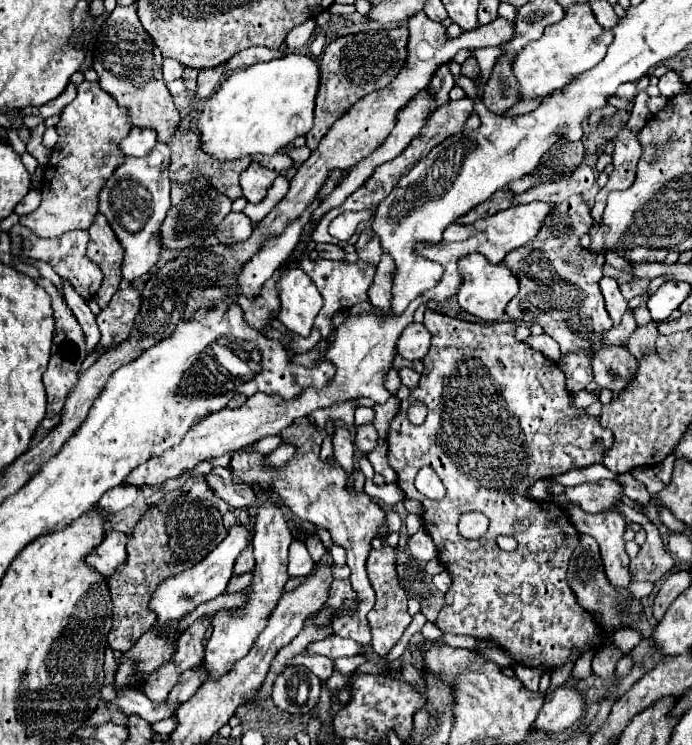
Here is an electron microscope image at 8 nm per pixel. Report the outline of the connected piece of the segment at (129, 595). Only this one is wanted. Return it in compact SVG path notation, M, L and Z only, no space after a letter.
M167 494L161 504L147 510L129 536L125 564L121 564L113 576L107 576L113 602L113 626L107 640L109 646L113 650L127 652L145 632L149 632L155 624L155 614L149 610L149 598L157 584L193 568L197 560L203 560L225 536L227 530L223 526L221 512L209 500L195 500L187 494Z

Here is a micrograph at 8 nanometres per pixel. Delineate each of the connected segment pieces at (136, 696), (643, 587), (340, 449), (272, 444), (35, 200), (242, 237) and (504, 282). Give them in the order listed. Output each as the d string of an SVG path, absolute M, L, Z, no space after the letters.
M131 688L117 692L115 704L127 716L139 714L143 720L149 720L149 724L163 720L163 718L171 718L171 716L175 716L175 710L177 710L175 706L169 706L167 702L163 702L163 704L159 704L159 708L155 708L153 702L141 690L131 690Z
M631 582L629 584L629 592L635 596L635 598L645 598L653 592L653 584L651 582Z
M335 428L333 432L333 456L335 460L347 470L347 474L353 472L353 440L347 428Z
M267 436L267 438L263 438L263 440L259 440L259 442L255 442L255 444L251 444L251 446L247 446L247 450L249 448L259 448L261 452L273 452L273 448L279 448L279 442L281 442L281 438L279 436Z
M29 190L29 194L17 204L17 208L15 208L15 212L19 214L19 216L23 216L23 214L31 214L33 210L37 210L37 206L41 204L41 192L39 190Z
M231 212L225 216L225 220L215 228L213 236L219 240L219 244L225 246L233 246L239 242L249 240L253 228L251 228L251 220L243 214L243 212Z
M469 254L461 260L461 276L463 276L463 284L457 292L457 300L459 306L485 320L485 322L495 322L503 316L505 306L509 304L509 300L519 292L519 282L517 278L509 272L509 268L505 268L505 264L491 264L485 260L485 256L481 254Z

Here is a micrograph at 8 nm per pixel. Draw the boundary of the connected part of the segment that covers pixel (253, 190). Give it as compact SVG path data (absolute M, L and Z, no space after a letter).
M251 162L249 168L241 174L241 188L247 202L253 202L253 204L261 202L267 196L267 190L271 188L275 178L277 178L277 172L271 172L265 166Z

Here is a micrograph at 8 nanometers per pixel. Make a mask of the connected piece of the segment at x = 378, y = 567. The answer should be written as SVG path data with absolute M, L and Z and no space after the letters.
M384 543L381 550L371 550L369 560L367 560L367 572L369 572L371 586L373 586L375 594L377 594L377 602L375 602L373 609L367 614L367 620L369 620L369 626L371 626L371 634L373 634L371 648L381 658L385 658L385 654L397 644L397 640L401 638L403 630L411 622L411 614L407 612L407 596L405 596L403 588L397 582L395 552L393 552L393 548Z

